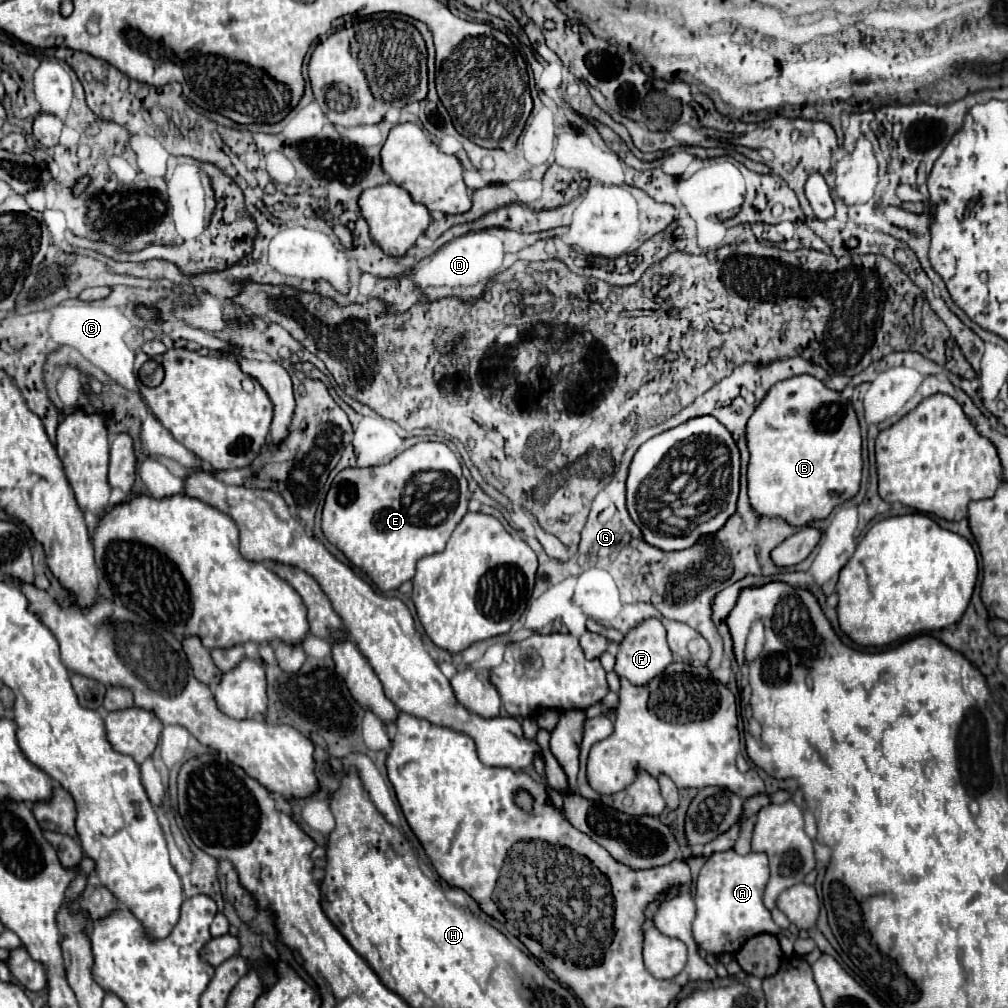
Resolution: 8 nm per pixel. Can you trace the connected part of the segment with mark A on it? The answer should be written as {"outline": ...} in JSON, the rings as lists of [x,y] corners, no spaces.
{"outline":[[[735,850],[713,852],[703,864],[695,884],[696,904],[693,936],[705,954],[737,954],[741,946],[755,934],[777,934],[781,928],[773,922],[771,912],[763,904],[763,892],[769,880],[769,862],[763,852],[745,856]]]}

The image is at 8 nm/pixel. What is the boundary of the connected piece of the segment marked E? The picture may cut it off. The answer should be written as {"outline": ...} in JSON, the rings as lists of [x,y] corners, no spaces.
{"outline":[[[419,442],[389,464],[341,470],[327,492],[321,530],[355,568],[363,570],[381,592],[387,592],[397,590],[415,576],[419,558],[445,550],[451,532],[467,512],[467,502],[467,480],[461,474],[457,456],[443,442]]]}

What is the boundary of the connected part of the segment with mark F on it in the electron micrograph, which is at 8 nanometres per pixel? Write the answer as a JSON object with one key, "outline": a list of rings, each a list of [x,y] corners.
{"outline":[[[651,618],[645,620],[643,624],[639,624],[637,628],[633,628],[623,642],[619,644],[619,652],[617,652],[617,664],[615,664],[615,672],[623,678],[627,678],[631,684],[635,686],[643,686],[649,680],[653,680],[655,676],[659,676],[669,664],[673,662],[671,650],[667,646],[667,638],[665,638],[665,628],[659,620]]]}

